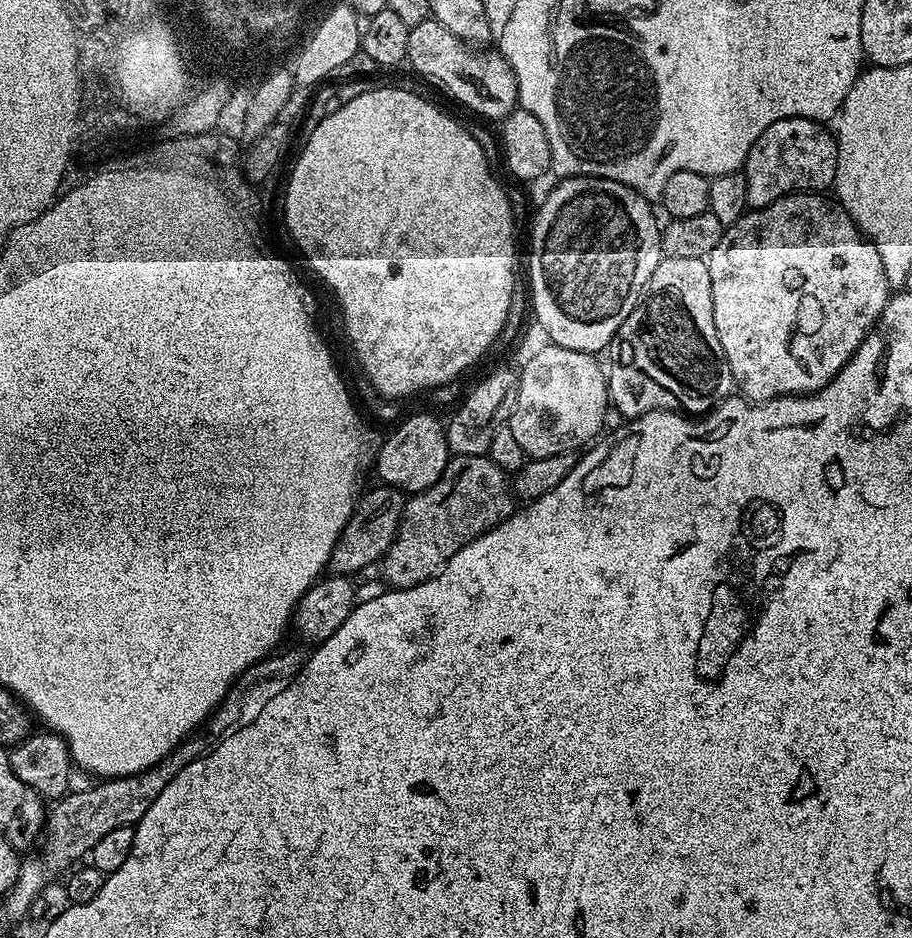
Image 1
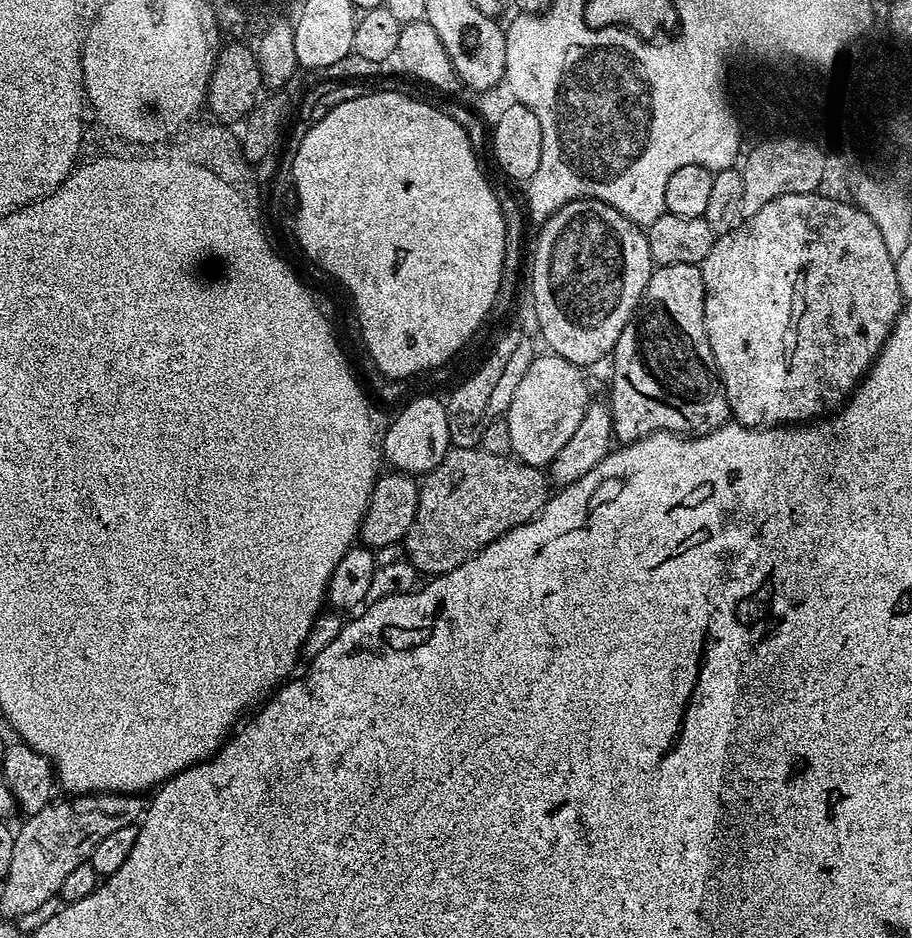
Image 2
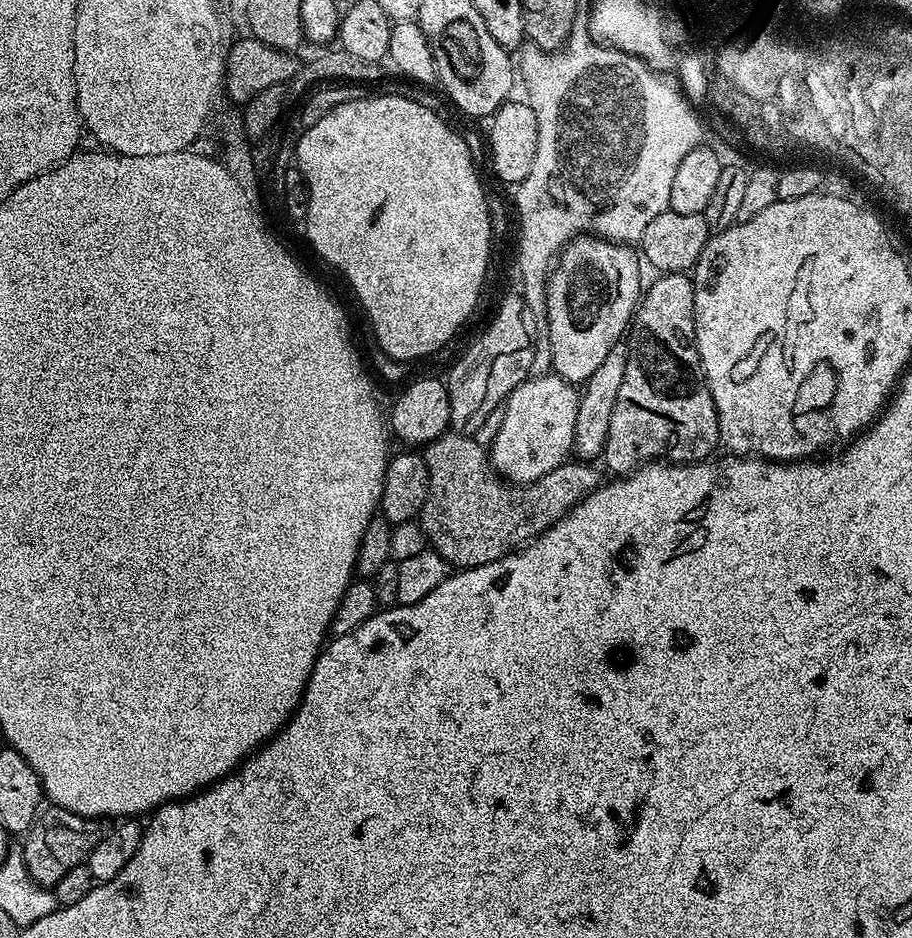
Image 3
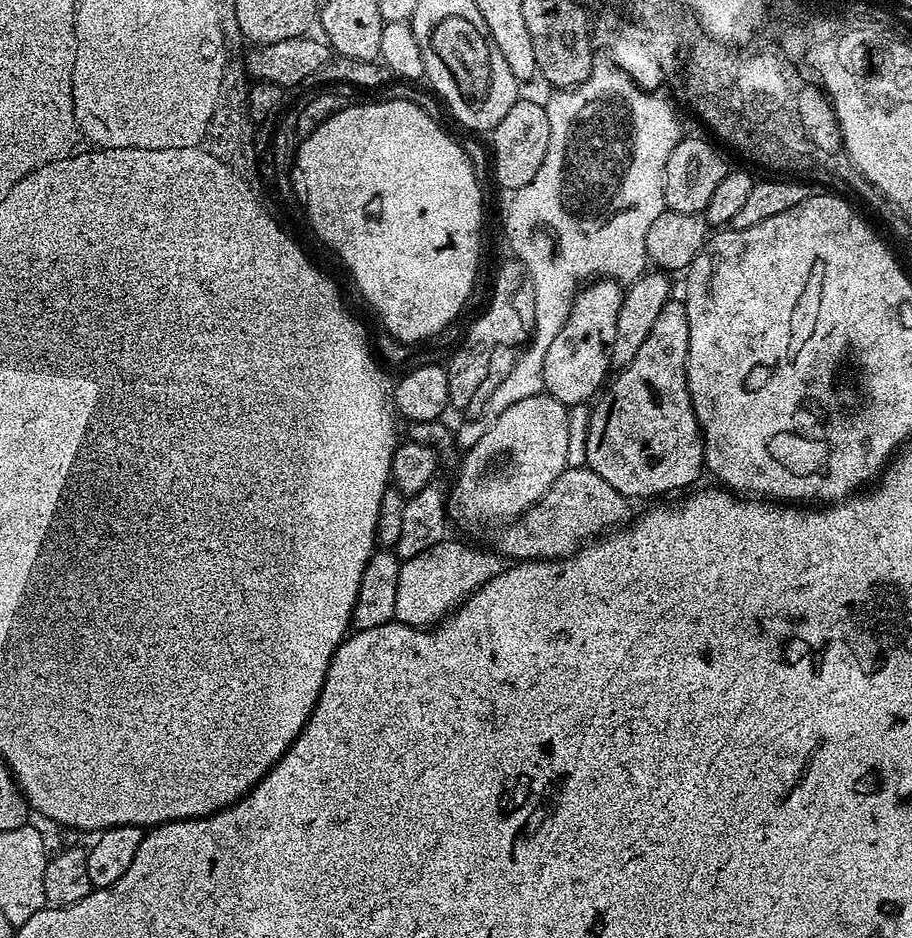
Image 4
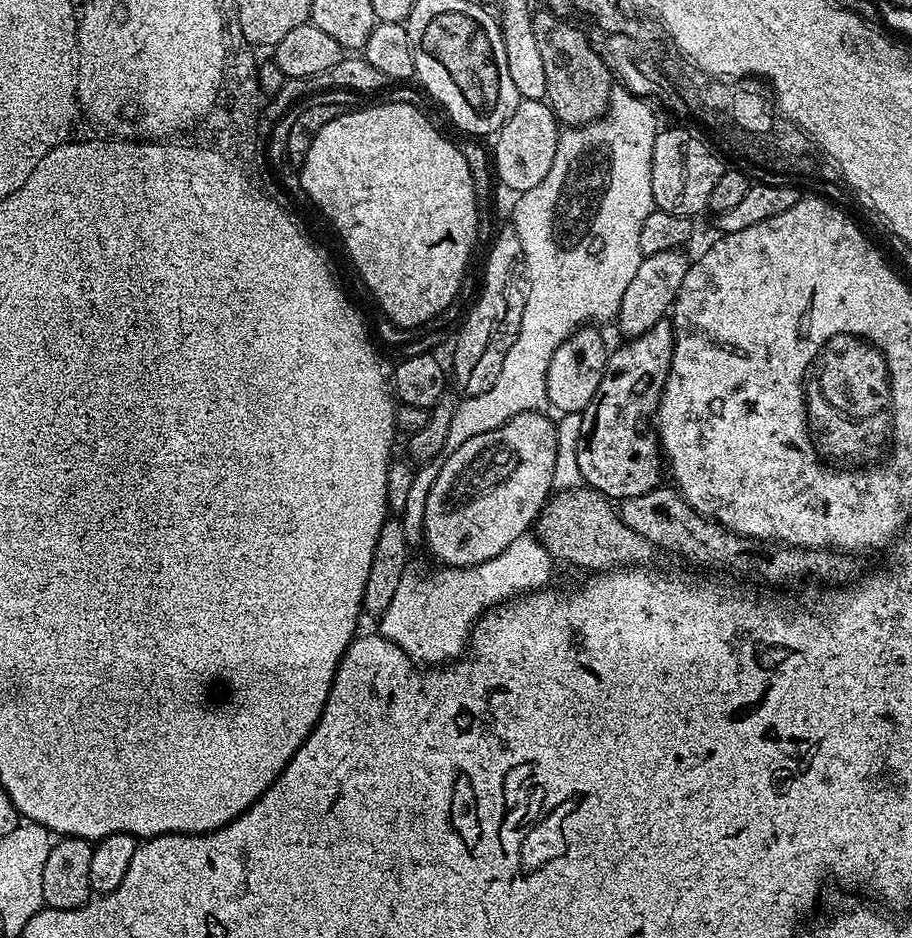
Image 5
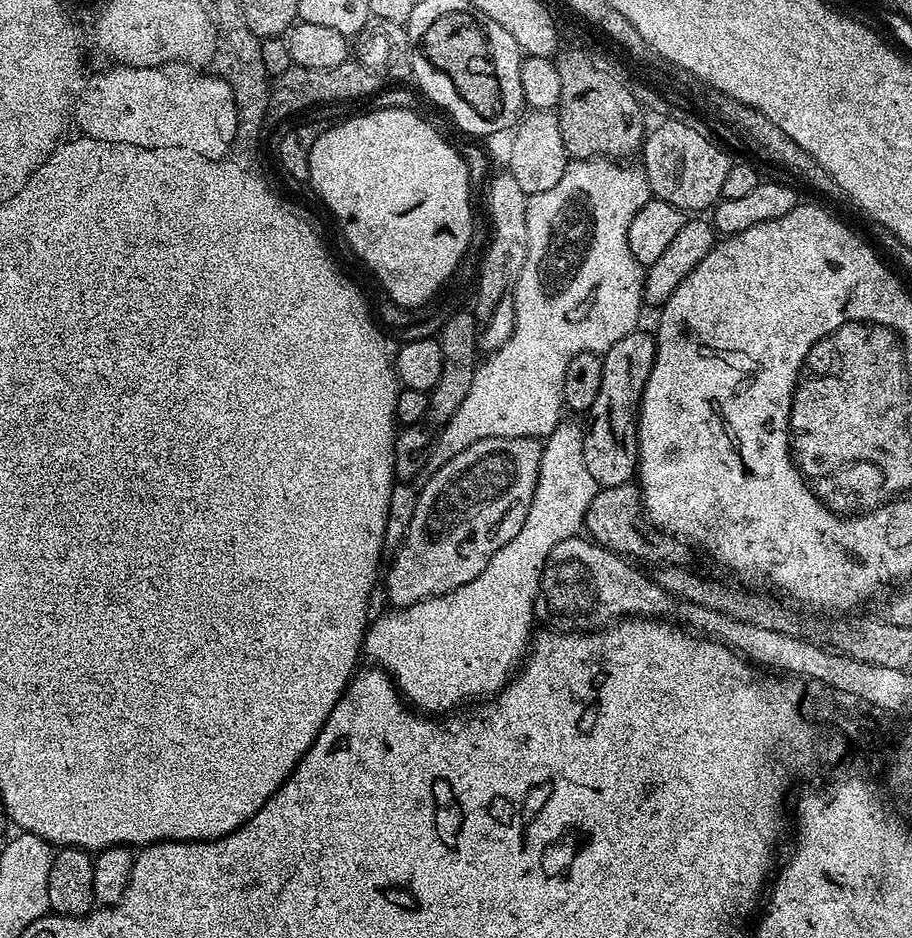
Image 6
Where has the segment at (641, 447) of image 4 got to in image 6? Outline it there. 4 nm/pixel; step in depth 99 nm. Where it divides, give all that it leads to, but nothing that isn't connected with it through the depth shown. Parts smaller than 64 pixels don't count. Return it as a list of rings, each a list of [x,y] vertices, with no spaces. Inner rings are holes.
[[[643,330],[627,332],[614,346],[610,346],[608,352],[603,353],[602,359],[602,386],[598,386],[598,398],[588,407],[586,419],[588,425],[583,425],[584,445],[582,446],[582,458],[586,462],[586,470],[594,478],[594,482],[600,488],[610,486],[622,486],[629,483],[637,475],[638,442],[636,441],[636,421],[640,411],[640,399],[644,393],[646,382],[650,378],[650,370],[654,366],[654,354],[656,353],[656,341],[651,335],[648,336]]]

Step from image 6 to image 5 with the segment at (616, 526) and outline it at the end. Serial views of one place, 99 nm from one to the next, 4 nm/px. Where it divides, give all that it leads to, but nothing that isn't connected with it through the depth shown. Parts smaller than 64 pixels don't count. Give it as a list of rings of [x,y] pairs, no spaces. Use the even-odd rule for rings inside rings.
[[[657,486],[646,494],[638,494],[638,498],[626,498],[618,504],[622,522],[626,522],[634,534],[642,534],[642,538],[655,544],[657,549],[664,551],[665,548],[692,564],[725,568],[736,576],[753,576],[776,588],[792,588],[807,580],[821,580],[824,586],[844,586],[849,583],[848,575],[852,568],[839,551],[794,548],[779,542],[757,543],[749,537],[729,532],[716,521],[695,512],[675,487],[664,487]]]

